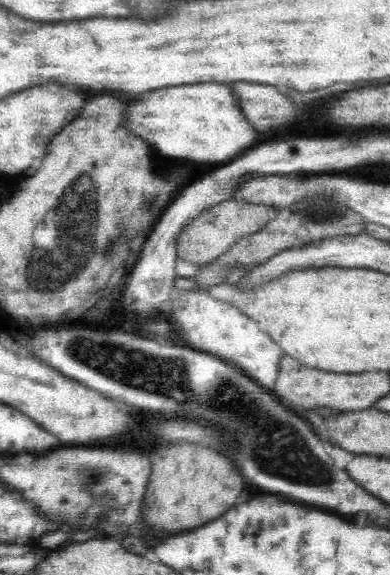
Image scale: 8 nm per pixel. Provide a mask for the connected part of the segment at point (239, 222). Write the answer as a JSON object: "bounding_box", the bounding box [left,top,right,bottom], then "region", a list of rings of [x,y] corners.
{"bounding_box":[177,198,272,265],"region":[[[227,198],[213,208],[205,209],[193,223],[186,227],[177,241],[177,258],[189,263],[204,265],[215,260],[221,254],[227,252],[237,241],[248,235],[255,235],[267,226],[271,220],[272,210],[263,207],[243,203],[237,198]]]}

